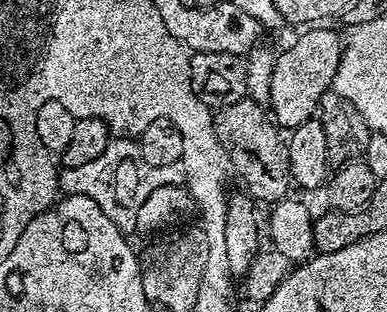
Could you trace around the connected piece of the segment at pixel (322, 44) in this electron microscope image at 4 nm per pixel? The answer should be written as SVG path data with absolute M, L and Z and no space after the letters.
M322 24L306 28L302 35L274 59L272 88L270 89L269 113L273 121L282 128L293 128L304 124L304 120L315 117L323 96L332 89L336 68L340 68L343 39L334 30L325 30Z

